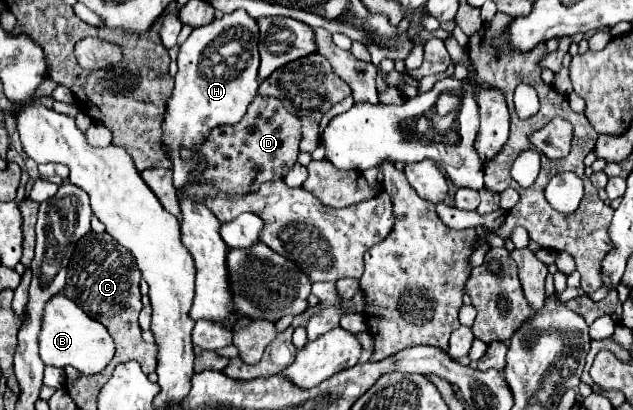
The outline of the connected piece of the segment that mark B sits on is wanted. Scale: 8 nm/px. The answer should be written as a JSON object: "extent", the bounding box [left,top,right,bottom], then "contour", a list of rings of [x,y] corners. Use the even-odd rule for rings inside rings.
{"extent":[38,294,114,374],"contour":[[[62,294],[54,296],[48,302],[42,320],[42,334],[38,340],[40,340],[40,358],[44,364],[58,368],[74,366],[82,374],[98,374],[114,358],[114,342],[106,326],[90,318],[78,304],[74,304]]]}

